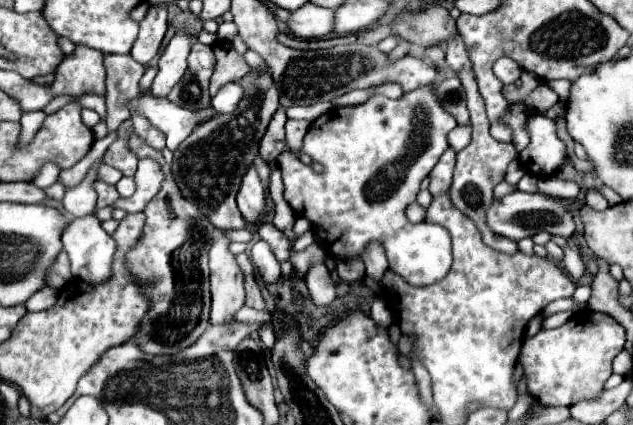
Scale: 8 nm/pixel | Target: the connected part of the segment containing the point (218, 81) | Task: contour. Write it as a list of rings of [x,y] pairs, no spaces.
[[[217,42],[215,44],[215,56],[217,56],[217,66],[211,76],[211,96],[225,84],[237,82],[241,76],[249,72],[247,62],[243,56],[239,56],[233,48],[231,42]]]

